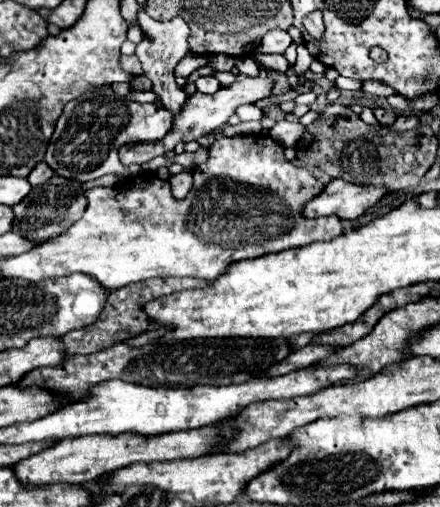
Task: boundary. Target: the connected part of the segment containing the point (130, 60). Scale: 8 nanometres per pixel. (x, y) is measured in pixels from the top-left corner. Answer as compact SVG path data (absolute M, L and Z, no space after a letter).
M133 54L133 56L121 56L119 58L119 66L131 74L131 76L141 76L143 70L141 70L141 64L139 64L139 58Z

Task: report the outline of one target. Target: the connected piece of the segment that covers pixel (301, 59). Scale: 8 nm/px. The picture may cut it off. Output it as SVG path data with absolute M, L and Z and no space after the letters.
M303 44L298 45L297 56L298 59L292 69L295 74L299 76L300 74L305 73L309 70L310 64L314 58L311 56L311 54L309 54L306 46Z

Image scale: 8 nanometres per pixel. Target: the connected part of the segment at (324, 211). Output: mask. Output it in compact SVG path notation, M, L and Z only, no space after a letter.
M341 178L331 180L325 190L303 206L303 218L319 216L339 216L341 220L355 220L367 212L375 202L387 194L383 186L361 186L351 184Z

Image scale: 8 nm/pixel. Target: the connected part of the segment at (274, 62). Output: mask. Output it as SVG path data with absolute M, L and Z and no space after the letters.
M257 52L257 54L253 54L253 58L261 64L265 64L269 70L287 72L287 68L289 68L289 62L285 60L283 54L261 54L261 52Z

